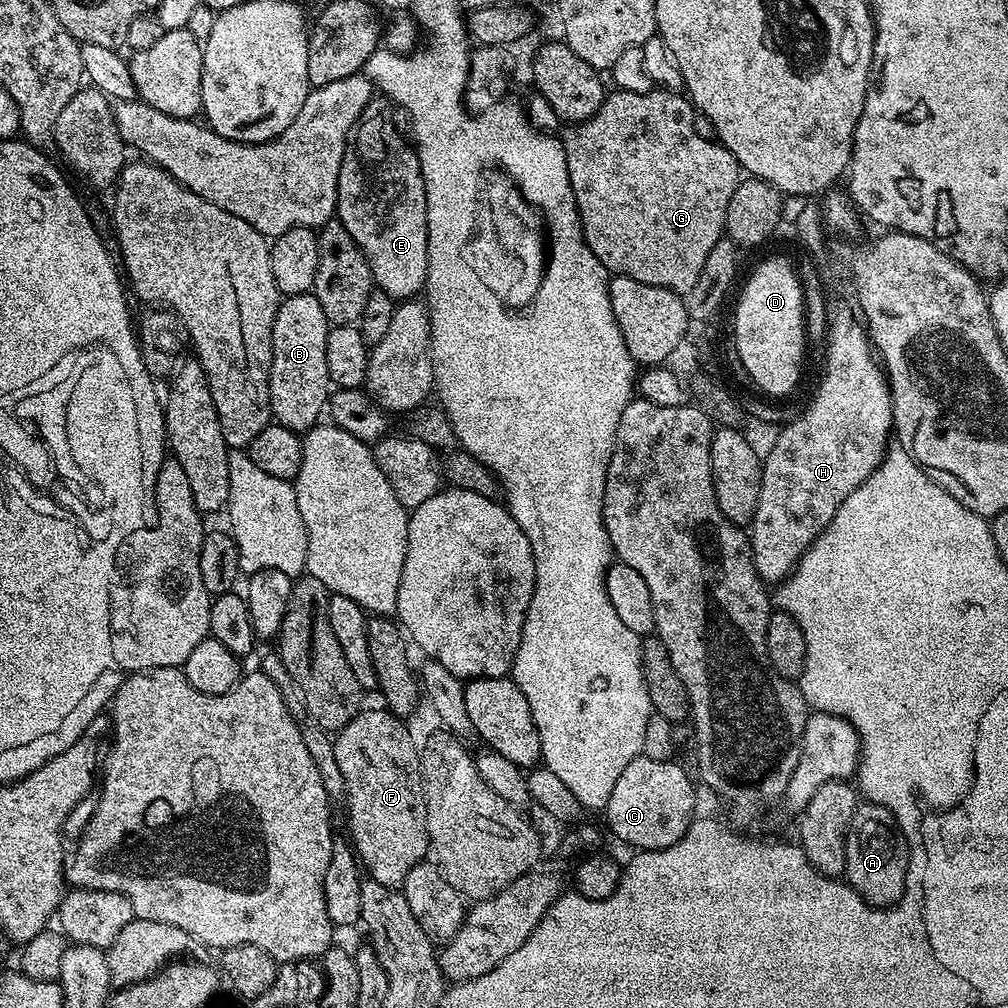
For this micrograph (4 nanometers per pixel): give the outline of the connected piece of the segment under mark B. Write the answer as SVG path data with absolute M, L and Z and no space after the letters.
M312 292L281 299L272 327L272 365L268 379L270 406L272 420L297 434L316 427L326 412L332 384L326 370L326 338L329 327L326 314L322 314L322 302L318 302Z

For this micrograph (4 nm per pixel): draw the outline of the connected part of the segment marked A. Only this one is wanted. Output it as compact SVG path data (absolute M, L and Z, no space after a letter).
M861 803L848 827L846 867L843 870L847 884L873 908L890 908L904 896L909 855L908 840L900 833L899 822L894 818L894 814L890 814L890 810L886 810L885 804Z

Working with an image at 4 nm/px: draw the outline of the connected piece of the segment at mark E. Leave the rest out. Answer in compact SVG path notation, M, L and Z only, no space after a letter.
M373 98L353 126L344 147L342 166L338 170L336 216L346 226L350 238L358 242L372 271L372 283L396 302L411 301L425 291L428 282L428 215L426 186L422 178L415 147L402 137L392 120L394 108L387 99Z

